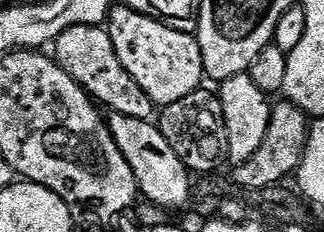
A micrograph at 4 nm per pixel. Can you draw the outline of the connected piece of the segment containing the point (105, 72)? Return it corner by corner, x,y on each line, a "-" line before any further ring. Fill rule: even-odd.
104,26
72,27
62,31
55,44
55,58
69,76
74,79
87,94
102,108
108,109
114,115
135,117
136,119
152,120
155,115
155,105
143,89
123,69
123,61
119,61
119,53
115,53
115,45
111,45
111,37

